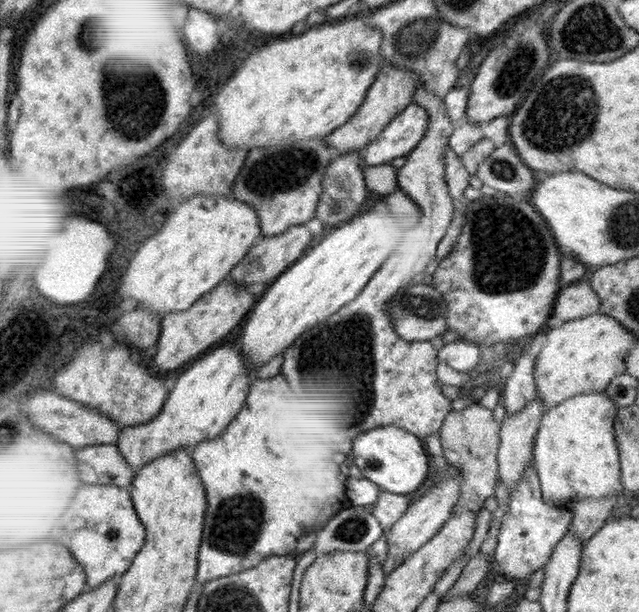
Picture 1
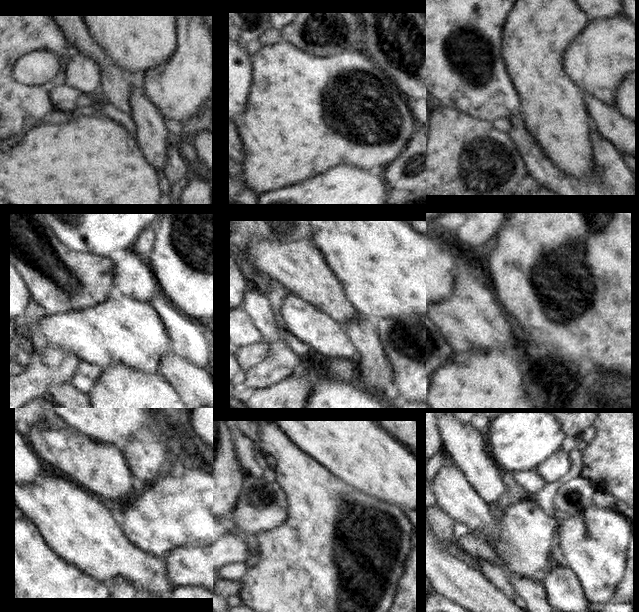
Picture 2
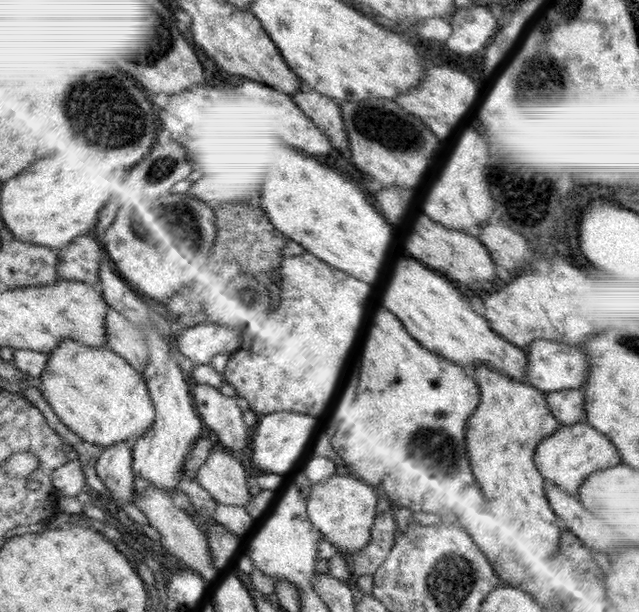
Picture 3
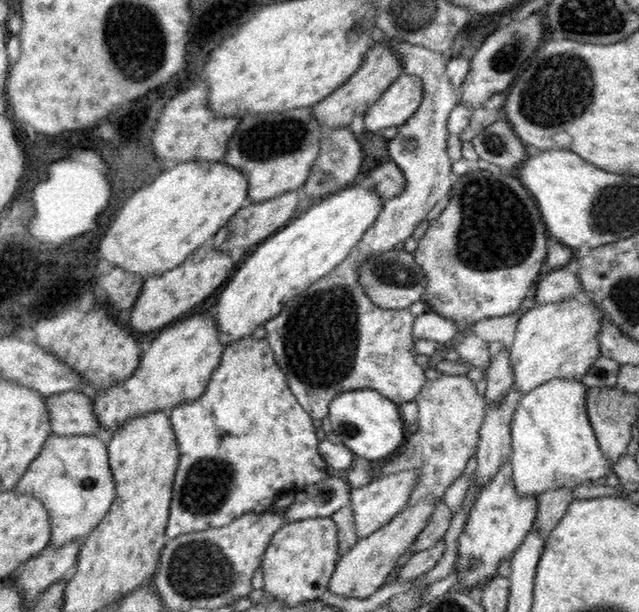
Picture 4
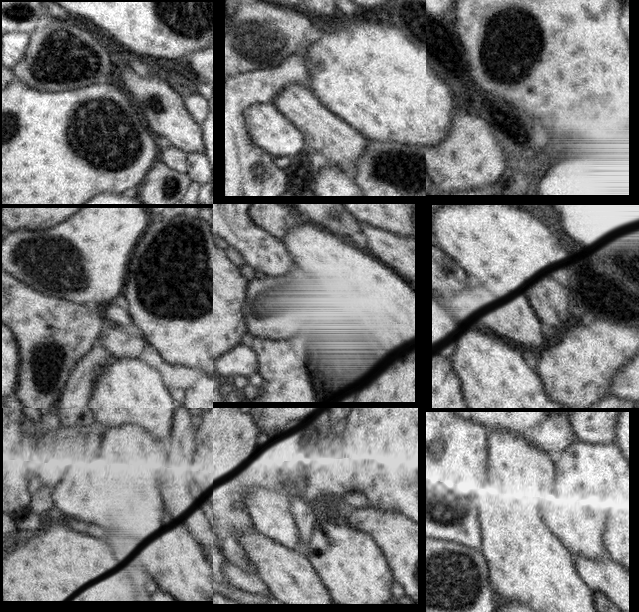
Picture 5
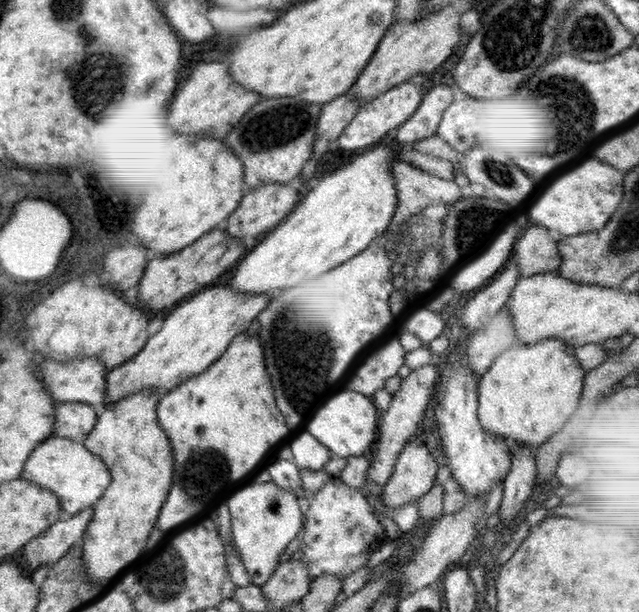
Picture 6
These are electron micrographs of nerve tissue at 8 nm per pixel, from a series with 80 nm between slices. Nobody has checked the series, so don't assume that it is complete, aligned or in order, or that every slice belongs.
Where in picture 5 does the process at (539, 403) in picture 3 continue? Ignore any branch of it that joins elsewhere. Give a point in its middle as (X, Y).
(525, 564)

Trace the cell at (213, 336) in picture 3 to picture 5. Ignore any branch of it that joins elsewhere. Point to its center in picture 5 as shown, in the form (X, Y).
(240, 360)

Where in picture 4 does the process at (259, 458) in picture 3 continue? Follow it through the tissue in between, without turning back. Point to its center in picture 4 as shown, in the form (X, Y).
(365, 423)

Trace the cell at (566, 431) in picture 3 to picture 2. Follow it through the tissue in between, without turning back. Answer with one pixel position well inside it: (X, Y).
(595, 61)

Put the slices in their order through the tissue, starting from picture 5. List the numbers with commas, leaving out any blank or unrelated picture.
5, 4, 1, 2, 6, 3

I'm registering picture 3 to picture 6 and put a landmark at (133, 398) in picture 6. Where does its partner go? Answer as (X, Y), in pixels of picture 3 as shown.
(508, 387)

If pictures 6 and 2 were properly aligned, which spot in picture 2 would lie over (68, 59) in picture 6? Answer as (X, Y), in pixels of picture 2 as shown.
(598, 271)

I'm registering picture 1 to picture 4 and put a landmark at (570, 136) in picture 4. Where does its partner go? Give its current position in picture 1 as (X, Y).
(575, 157)

